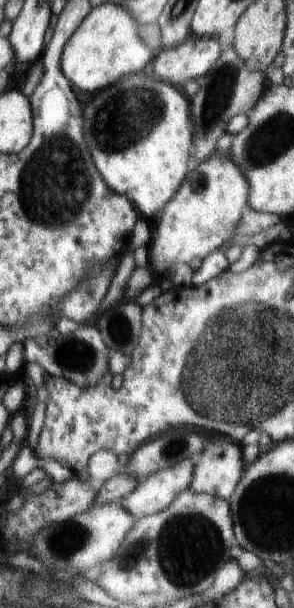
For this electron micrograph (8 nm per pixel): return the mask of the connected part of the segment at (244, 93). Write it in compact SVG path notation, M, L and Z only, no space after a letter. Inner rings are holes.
M234 47L222 51L210 71L198 77L199 90L190 102L190 123L194 135L190 147L191 162L206 161L216 151L216 143L225 134L224 125L230 117L247 114L258 103L264 91L264 77L264 71L248 71Z

